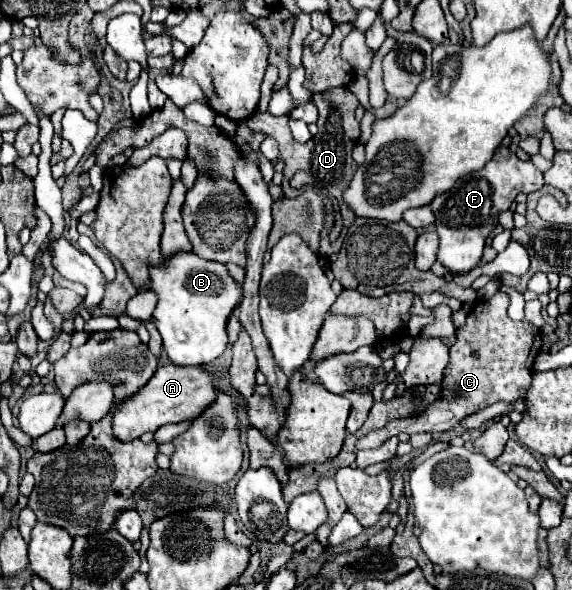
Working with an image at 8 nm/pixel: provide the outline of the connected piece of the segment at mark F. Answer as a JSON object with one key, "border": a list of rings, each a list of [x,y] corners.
{"border":[[[501,145],[483,169],[461,177],[453,189],[437,195],[431,201],[435,227],[439,233],[437,261],[443,263],[451,273],[467,273],[477,267],[481,263],[485,239],[499,223],[499,213],[507,211],[519,193],[531,193],[541,187],[543,173],[535,169],[531,161],[517,159],[511,149]]]}

